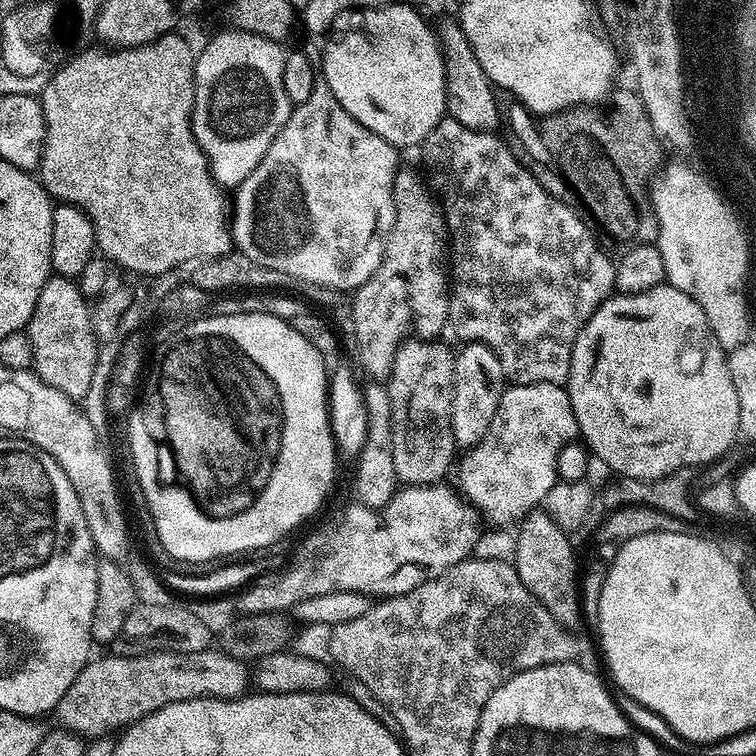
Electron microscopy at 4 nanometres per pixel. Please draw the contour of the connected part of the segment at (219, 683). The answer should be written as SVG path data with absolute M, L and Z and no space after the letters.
M223 650L107 655L97 660L96 657L89 659L54 709L54 716L60 719L57 720L59 727L68 728L81 738L104 738L112 734L108 732L119 733L135 720L141 720L167 704L199 696L234 700L245 695L250 688L249 665Z

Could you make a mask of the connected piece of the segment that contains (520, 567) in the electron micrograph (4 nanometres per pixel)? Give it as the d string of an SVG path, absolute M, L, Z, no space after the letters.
M529 512L518 524L514 567L526 590L530 590L530 594L534 594L534 598L538 598L538 602L542 602L546 610L550 610L550 614L562 628L572 630L576 623L581 623L582 609L578 568L576 572L576 552L568 540L571 540L569 533L562 531L547 512Z

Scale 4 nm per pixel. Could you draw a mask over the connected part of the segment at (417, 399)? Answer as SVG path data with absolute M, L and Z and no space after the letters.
M409 338L400 345L394 358L392 373L386 387L392 411L392 441L394 442L394 470L397 481L404 486L427 486L441 483L448 471L453 471L458 456L458 445L452 433L452 387L454 386L453 349L431 340Z

